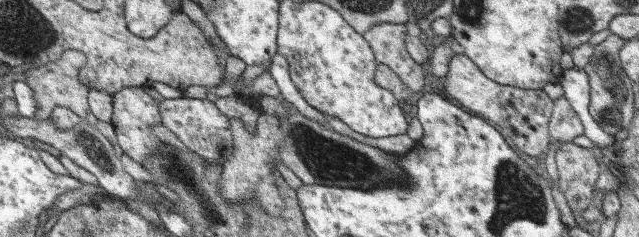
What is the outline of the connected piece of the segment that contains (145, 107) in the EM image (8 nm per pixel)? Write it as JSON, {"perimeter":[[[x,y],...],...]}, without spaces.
{"perimeter":[[[141,87],[123,88],[121,92],[113,95],[113,98],[114,113],[111,124],[117,134],[117,144],[123,152],[141,165],[161,145],[161,142],[150,131],[150,126],[162,124],[158,102],[151,98]]]}

